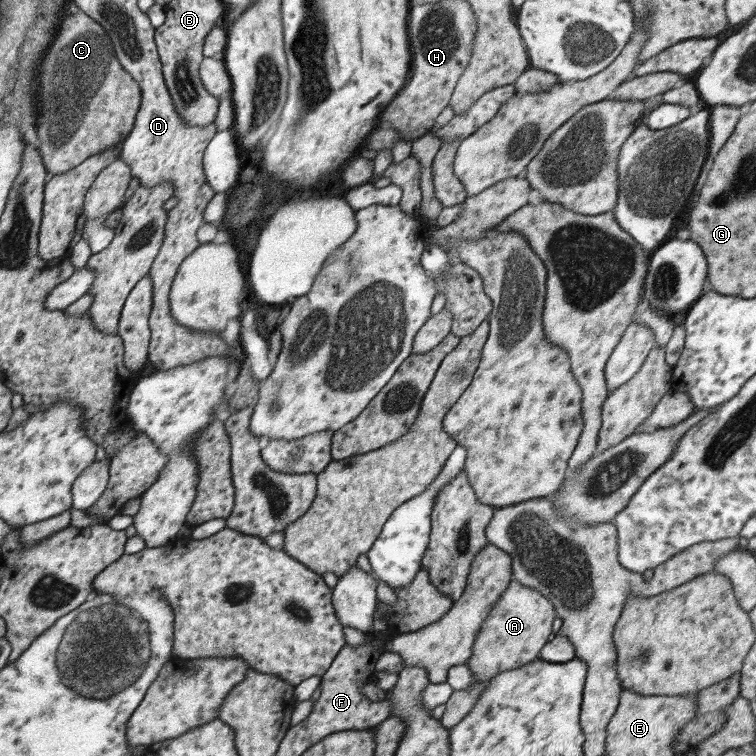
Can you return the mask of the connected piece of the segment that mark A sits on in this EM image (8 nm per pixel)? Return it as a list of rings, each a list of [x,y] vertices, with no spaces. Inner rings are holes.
[[[511,581],[496,606],[490,610],[490,616],[484,620],[472,646],[472,657],[465,664],[473,673],[473,686],[466,691],[455,691],[445,702],[444,714],[439,719],[440,725],[450,730],[465,718],[478,701],[479,694],[483,693],[487,682],[496,674],[539,659],[542,647],[552,634],[552,622],[556,617],[554,605],[541,592],[518,581]]]

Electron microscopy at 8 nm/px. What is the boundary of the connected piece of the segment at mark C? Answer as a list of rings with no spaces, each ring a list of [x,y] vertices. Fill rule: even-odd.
[[[78,11],[76,14],[66,15],[59,22],[58,32],[52,44],[42,53],[34,85],[36,85],[34,127],[41,142],[39,153],[43,157],[48,175],[56,176],[66,172],[82,164],[86,158],[102,154],[108,148],[123,143],[134,128],[141,105],[140,85],[119,63],[106,28],[92,20],[86,12]]]

